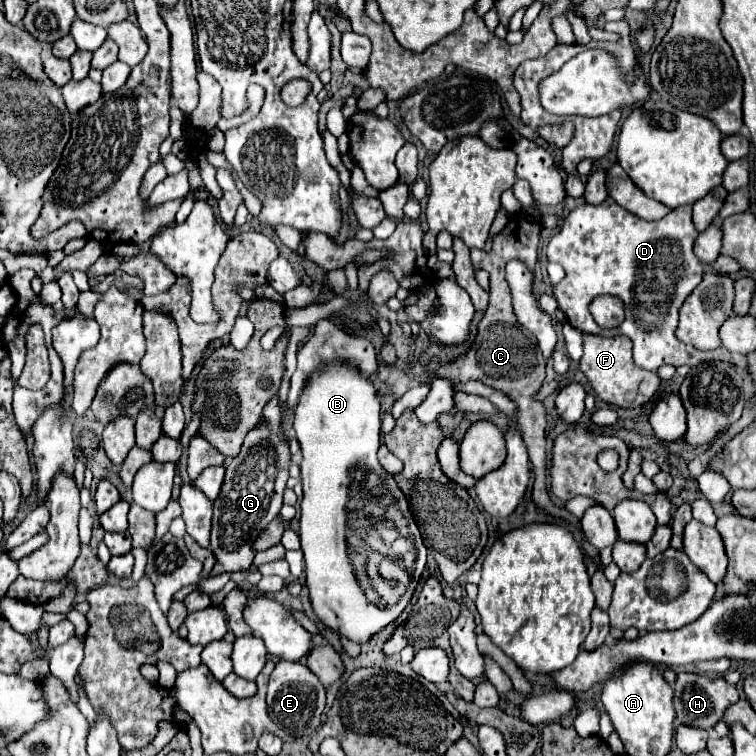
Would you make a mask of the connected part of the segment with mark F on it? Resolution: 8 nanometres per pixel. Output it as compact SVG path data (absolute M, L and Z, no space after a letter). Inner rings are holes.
M583 335L583 357L581 371L589 379L593 391L611 405L617 407L641 407L645 405L659 389L661 379L653 371L645 371L635 365L631 357L631 341L623 335L619 337L599 337L599 335Z

